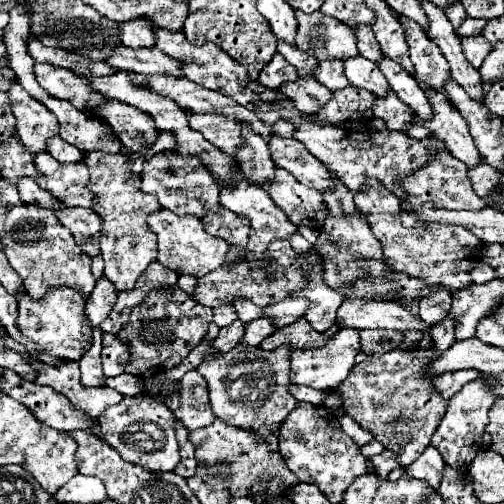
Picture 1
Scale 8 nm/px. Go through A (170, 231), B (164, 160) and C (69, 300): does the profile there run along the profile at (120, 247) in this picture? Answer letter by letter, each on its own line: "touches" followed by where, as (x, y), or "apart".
A: touches (153, 231)
B: touches (148, 192)
C: apart

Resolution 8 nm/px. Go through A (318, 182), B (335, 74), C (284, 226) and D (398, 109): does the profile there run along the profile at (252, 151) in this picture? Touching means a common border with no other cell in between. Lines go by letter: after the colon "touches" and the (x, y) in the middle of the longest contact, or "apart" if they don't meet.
A: touches (270, 154)
B: apart
C: touches (247, 179)
D: apart

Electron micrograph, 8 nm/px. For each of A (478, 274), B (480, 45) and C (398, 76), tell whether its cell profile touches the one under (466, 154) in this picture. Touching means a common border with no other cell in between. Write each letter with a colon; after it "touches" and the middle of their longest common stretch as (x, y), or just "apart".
A: apart
B: apart
C: touches (429, 104)

